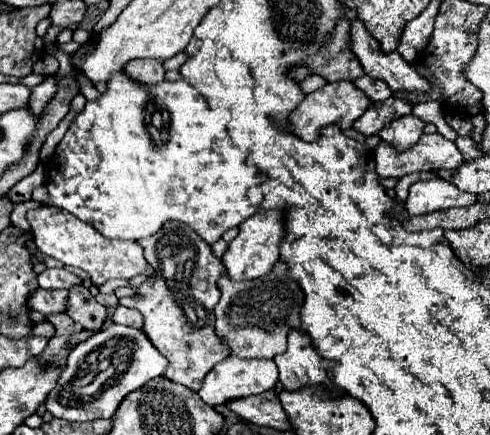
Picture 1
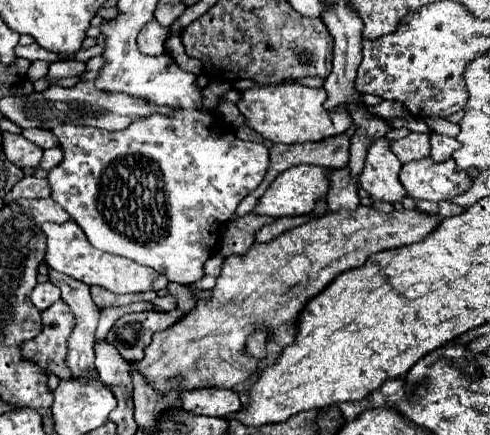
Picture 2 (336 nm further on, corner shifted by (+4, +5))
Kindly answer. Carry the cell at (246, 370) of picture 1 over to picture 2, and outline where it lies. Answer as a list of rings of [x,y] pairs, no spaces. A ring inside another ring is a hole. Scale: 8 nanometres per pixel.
[[[194,389],[192,393],[182,393],[180,401],[184,411],[206,417],[224,417],[242,409],[238,395],[230,389]]]

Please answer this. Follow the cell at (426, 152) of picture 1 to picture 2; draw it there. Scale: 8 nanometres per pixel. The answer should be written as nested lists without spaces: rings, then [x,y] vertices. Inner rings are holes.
[[[410,133],[404,139],[392,141],[390,149],[402,163],[408,163],[408,161],[428,157],[430,155],[430,141],[428,141],[426,133]]]

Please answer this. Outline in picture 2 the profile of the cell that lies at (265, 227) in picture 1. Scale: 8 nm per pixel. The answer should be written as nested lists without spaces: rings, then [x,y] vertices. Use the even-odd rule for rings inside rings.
[[[296,165],[296,167],[282,171],[272,183],[272,187],[268,187],[264,197],[260,199],[260,205],[256,205],[254,213],[270,215],[276,219],[282,215],[304,215],[304,213],[314,211],[316,201],[326,197],[330,189],[330,173],[332,169],[324,169],[318,165]]]

